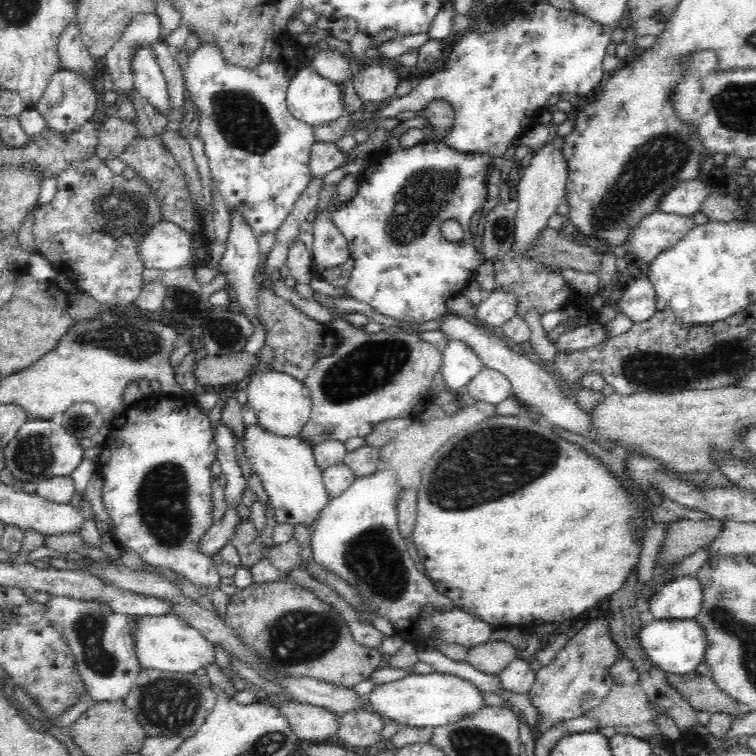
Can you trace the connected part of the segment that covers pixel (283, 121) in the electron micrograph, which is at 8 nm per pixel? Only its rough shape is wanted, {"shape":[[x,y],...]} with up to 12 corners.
{"shape":[[286,36],[169,50],[227,208],[273,234],[313,179]]}

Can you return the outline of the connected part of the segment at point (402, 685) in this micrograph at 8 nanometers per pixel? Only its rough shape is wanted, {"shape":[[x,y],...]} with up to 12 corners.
{"shape":[[431,672],[375,685],[373,712],[438,727],[484,705],[476,686]]}

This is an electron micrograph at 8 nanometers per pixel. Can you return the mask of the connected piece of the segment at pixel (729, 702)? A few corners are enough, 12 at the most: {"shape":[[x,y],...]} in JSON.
{"shape":[[666,673],[666,683],[697,711],[738,715],[738,701],[710,676]]}

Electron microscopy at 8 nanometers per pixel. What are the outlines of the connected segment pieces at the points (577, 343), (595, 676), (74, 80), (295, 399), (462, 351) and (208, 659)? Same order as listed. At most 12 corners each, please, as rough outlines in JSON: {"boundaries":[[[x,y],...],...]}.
{"boundaries":[[[600,322],[587,323],[560,334],[558,352],[579,351],[604,342]],[[594,619],[538,669],[534,742],[600,704],[622,658]],[[61,69],[32,108],[46,126],[72,132],[99,102],[82,75]],[[257,365],[245,385],[257,422],[296,436],[311,416],[302,381]],[[447,341],[439,370],[448,392],[462,392],[483,364],[474,349]],[[170,613],[134,620],[142,669],[194,673],[214,645]]]}

